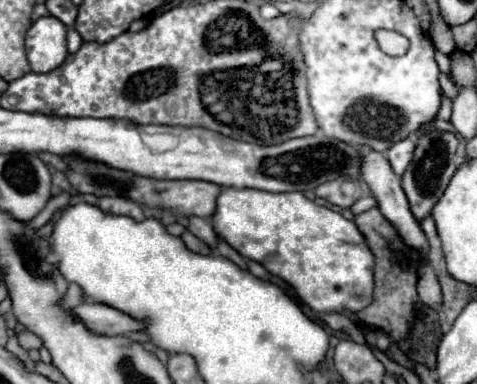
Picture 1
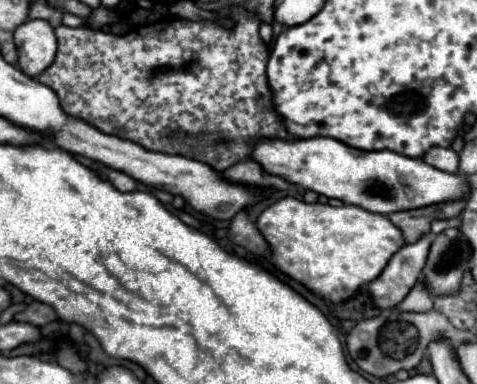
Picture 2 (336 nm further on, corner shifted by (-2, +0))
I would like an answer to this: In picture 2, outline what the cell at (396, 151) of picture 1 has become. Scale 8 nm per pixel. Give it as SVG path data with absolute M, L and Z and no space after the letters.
M435 146L423 156L423 160L443 172L457 172L457 168L459 168L459 156L451 148L437 148Z

